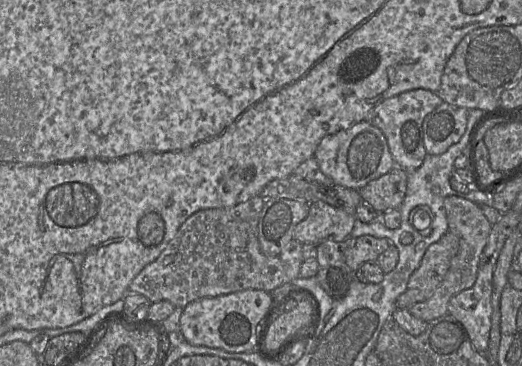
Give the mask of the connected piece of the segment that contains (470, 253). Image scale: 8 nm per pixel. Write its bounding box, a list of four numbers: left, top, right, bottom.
[408,196,492,322]

